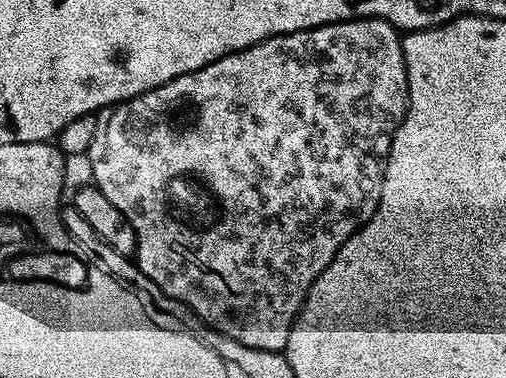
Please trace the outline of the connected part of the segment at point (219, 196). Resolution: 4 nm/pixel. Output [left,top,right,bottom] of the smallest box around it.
[86,20,407,353]

